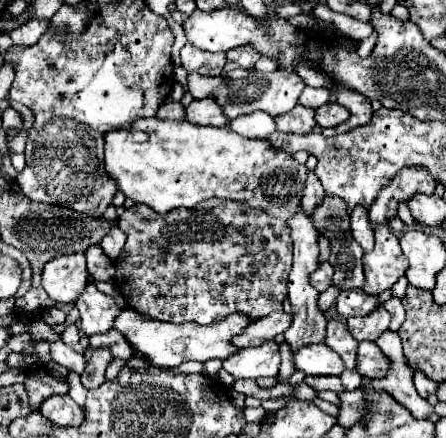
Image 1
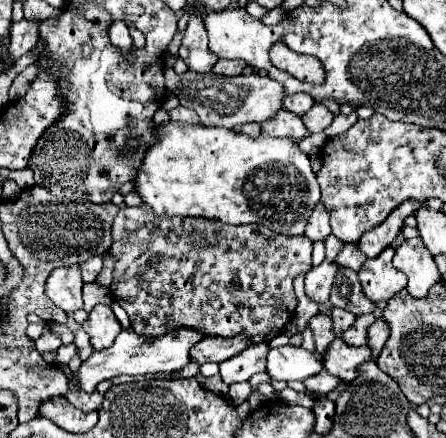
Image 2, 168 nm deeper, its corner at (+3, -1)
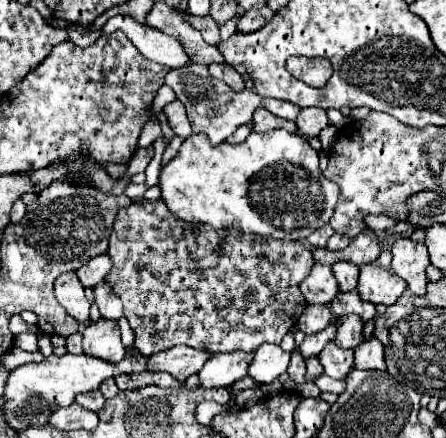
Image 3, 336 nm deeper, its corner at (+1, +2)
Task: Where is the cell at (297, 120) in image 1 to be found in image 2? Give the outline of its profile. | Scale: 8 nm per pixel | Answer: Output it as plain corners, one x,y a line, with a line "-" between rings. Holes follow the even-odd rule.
280,110
276,118
268,120
262,124
262,134
264,136
284,136
290,140
300,140
308,134
304,128
304,120
288,110

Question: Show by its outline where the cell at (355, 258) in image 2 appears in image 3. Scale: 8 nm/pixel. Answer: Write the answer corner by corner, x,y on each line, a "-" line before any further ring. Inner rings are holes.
340,261
340,263
332,265
332,271
334,271
336,279
338,279
338,285
340,285
342,293
356,289
356,285
358,285
358,267
356,265

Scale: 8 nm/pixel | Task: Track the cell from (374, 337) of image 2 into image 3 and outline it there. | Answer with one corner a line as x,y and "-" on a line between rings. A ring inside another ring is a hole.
372,337
370,341
364,341
354,349
356,355
356,367
358,369
376,369
376,371
386,371
384,358
384,345

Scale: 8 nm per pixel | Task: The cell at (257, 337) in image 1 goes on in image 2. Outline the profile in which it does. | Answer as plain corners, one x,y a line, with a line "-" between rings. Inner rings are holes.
208,336
204,340
200,340
196,344
196,348
192,348
192,360
194,362
222,362
228,360
230,356
236,356
238,352
248,348
248,340
244,340
244,336
232,336
232,340
220,340
218,336

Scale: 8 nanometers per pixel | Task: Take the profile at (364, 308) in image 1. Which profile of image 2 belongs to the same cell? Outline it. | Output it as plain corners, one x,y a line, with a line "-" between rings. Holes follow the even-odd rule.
344,308
332,310
332,322
334,322
336,336
342,336
342,332
348,330
354,324
354,320
356,320
356,316
352,316
352,312
344,312

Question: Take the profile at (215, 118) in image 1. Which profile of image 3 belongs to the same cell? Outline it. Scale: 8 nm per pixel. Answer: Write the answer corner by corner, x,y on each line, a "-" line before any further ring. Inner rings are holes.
178,99
172,101
172,103
168,103
164,107
164,115
168,119
168,125
172,127
172,131
178,137
184,137
186,139
188,135
192,135
192,127
190,127
190,121
186,117
186,109
184,109
184,105

